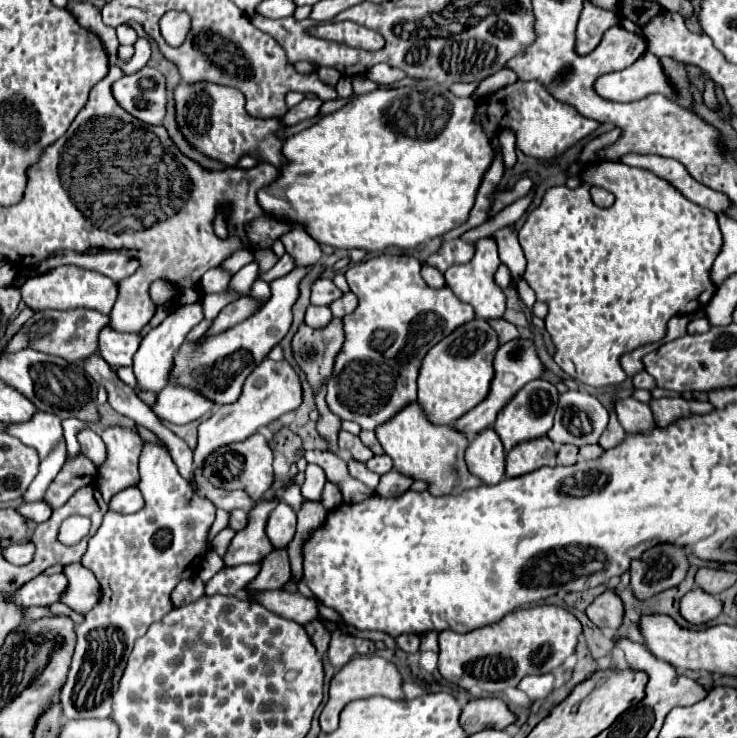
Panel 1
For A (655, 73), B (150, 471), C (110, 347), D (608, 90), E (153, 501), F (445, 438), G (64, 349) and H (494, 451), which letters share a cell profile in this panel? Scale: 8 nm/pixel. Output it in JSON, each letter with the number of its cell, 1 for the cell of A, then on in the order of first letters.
{"A":1,"B":2,"C":3,"D":1,"E":2,"F":4,"G":5,"H":6}

